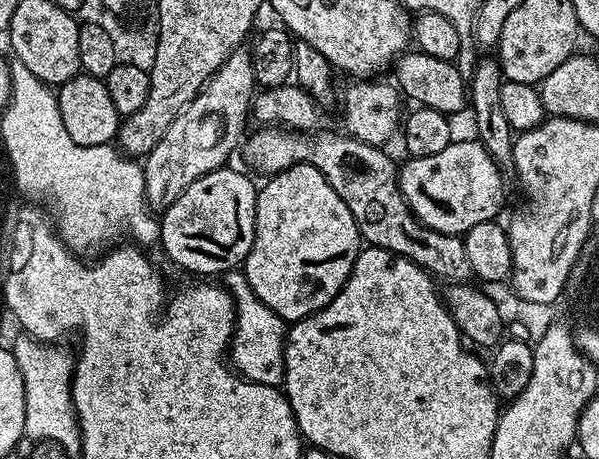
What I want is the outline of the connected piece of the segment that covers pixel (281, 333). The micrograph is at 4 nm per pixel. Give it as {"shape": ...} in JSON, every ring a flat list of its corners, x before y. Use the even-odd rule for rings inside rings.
{"shape":[[241,272,228,273,225,286,235,299,235,333,229,347,230,365,250,382,279,386,283,381,283,346,287,343,288,327,273,308,257,300,247,277]]}

